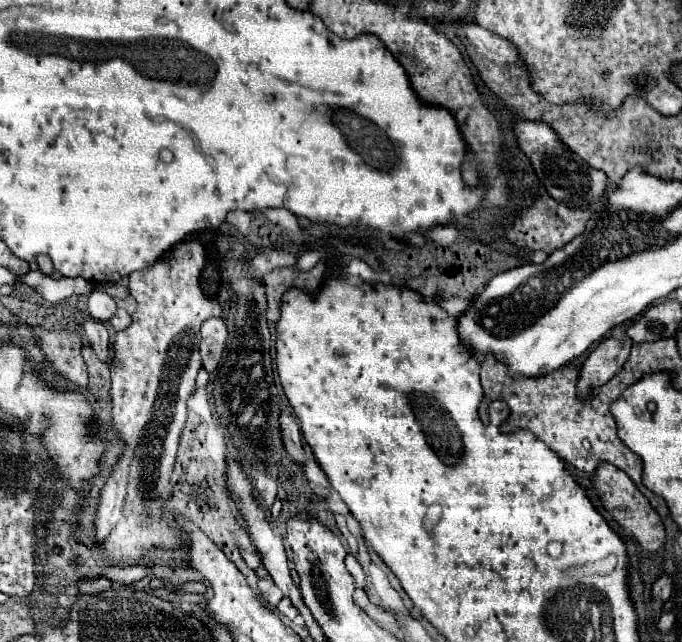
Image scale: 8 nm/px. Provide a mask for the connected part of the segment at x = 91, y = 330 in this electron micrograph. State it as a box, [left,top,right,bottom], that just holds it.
[84,320,114,366]

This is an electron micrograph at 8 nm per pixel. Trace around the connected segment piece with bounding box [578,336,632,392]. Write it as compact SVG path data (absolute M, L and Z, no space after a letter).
M610 336L604 338L586 358L586 362L580 368L580 380L578 390L590 392L594 386L606 384L614 374L620 372L624 362L628 360L632 340L628 336Z

